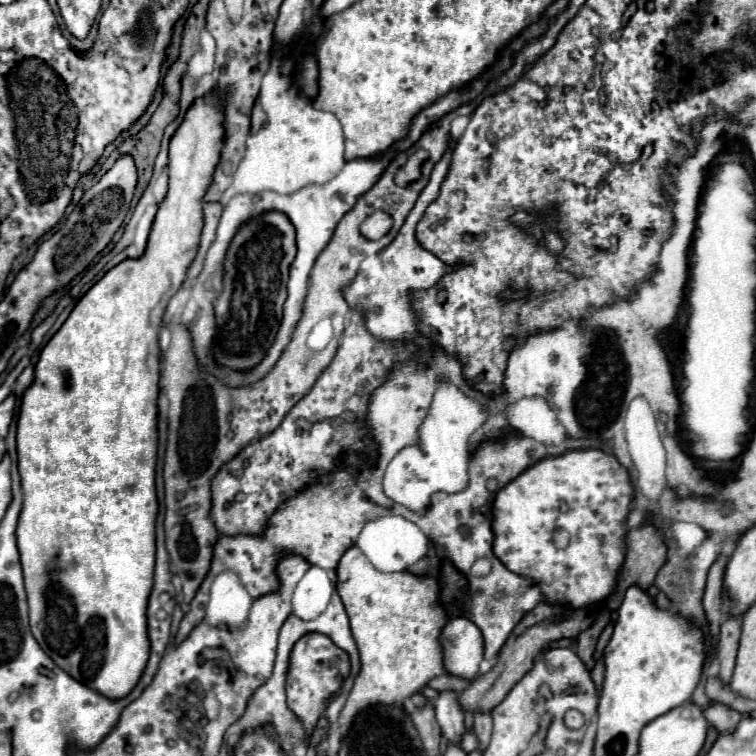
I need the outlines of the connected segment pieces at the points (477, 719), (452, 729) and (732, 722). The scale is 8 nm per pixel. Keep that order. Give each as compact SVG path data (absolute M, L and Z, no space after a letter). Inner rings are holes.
M476 713L474 715L474 733L478 739L478 751L484 751L486 745L490 743L490 733L492 733L490 713Z
M442 691L434 703L434 709L444 739L450 745L460 745L466 727L464 727L464 711L458 705L458 695L454 691Z
M710 703L710 707L704 711L704 717L720 733L732 733L738 727L740 719L742 719L742 715L738 711L728 709L728 707L720 705L720 703Z

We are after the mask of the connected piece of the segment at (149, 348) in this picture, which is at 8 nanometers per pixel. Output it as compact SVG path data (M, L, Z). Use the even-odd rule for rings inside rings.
M210 97L202 101L194 101L194 109L186 113L186 121L174 133L170 141L170 187L168 195L158 209L156 221L152 225L152 233L148 239L148 247L140 259L126 259L110 269L72 309L70 317L64 321L60 331L48 341L42 349L40 359L36 363L36 379L26 389L22 397L17 420L17 455L18 470L21 477L22 491L24 491L24 507L18 521L18 549L24 569L24 583L28 593L30 605L30 629L40 647L52 661L72 675L76 681L84 683L86 687L98 691L100 695L116 701L126 697L142 677L150 655L150 639L148 639L148 597L152 591L152 575L154 575L154 521L158 513L156 501L156 487L154 487L154 467L156 467L156 441L158 441L158 377L160 377L160 357L158 357L158 327L164 315L164 309L172 297L172 293L184 283L186 265L194 259L194 249L198 249L198 229L202 229L202 197L210 185L210 177L214 167L218 165L218 157L222 151L222 103L210 103Z

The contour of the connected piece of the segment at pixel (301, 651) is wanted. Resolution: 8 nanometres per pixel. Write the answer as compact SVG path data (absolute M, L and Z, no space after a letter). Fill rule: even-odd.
M306 633L300 637L290 653L290 668L286 681L286 695L288 705L292 705L292 711L302 719L306 733L312 733L314 723L320 719L326 699L334 695L342 681L350 673L350 661L348 655L336 647L326 635L322 633Z

